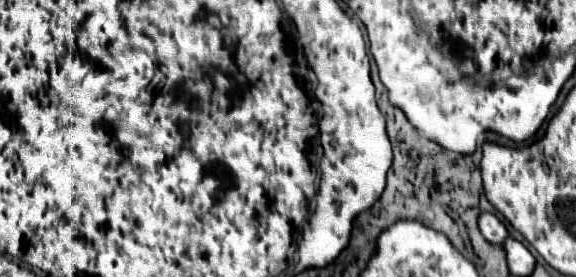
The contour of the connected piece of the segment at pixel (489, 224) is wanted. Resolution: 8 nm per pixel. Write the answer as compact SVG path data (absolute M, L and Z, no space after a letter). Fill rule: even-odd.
M482 212L480 218L478 218L478 224L480 224L482 236L484 236L490 244L502 246L502 240L508 238L506 226L504 226L494 214L490 214L490 212Z

